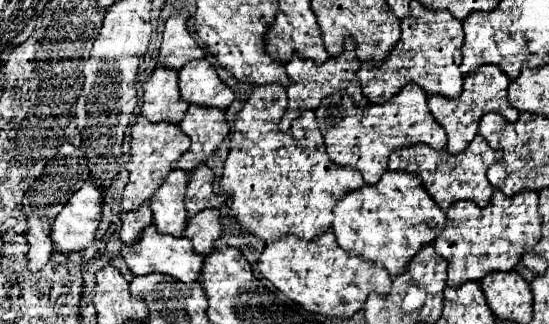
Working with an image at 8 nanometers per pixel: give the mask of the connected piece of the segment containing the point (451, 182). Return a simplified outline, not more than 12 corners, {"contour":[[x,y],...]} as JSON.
{"contour":[[478,133],[458,155],[424,143],[390,155],[416,173],[438,207],[488,203],[486,169],[500,159]]}

